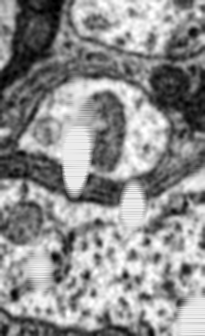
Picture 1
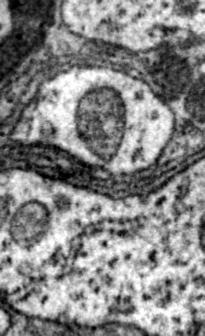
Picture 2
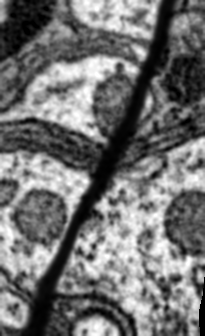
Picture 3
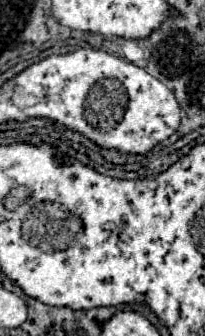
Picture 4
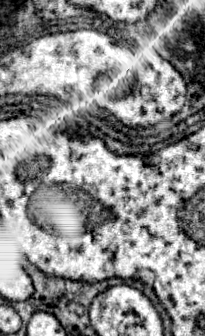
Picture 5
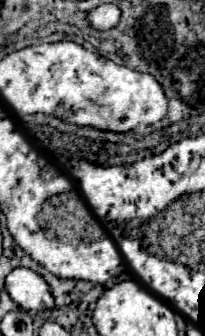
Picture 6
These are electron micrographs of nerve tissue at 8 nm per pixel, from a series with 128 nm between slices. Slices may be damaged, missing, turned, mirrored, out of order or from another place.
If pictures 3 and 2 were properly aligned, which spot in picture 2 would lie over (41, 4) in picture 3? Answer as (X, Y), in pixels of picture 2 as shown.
(31, 13)

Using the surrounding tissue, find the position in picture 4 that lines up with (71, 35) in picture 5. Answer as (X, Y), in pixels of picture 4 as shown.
(69, 48)

